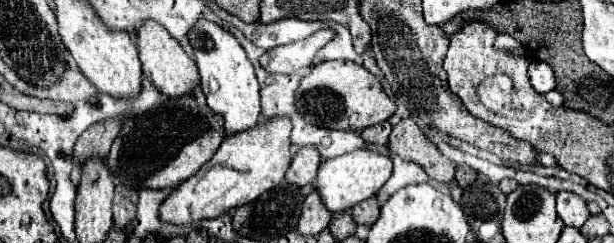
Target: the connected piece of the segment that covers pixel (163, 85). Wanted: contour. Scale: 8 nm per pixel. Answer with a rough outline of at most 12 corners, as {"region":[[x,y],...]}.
{"region":[[159,22],[137,30],[143,76],[169,98],[199,84],[195,60]]}

